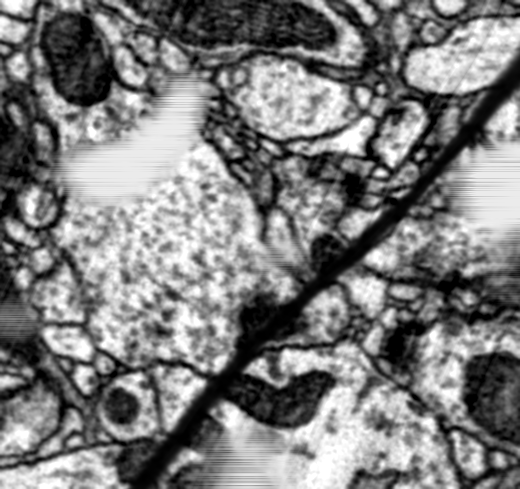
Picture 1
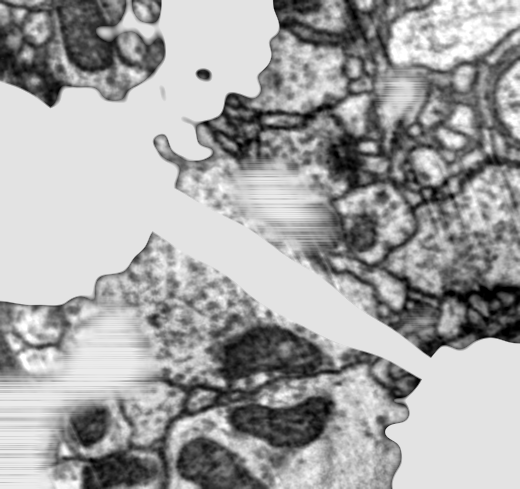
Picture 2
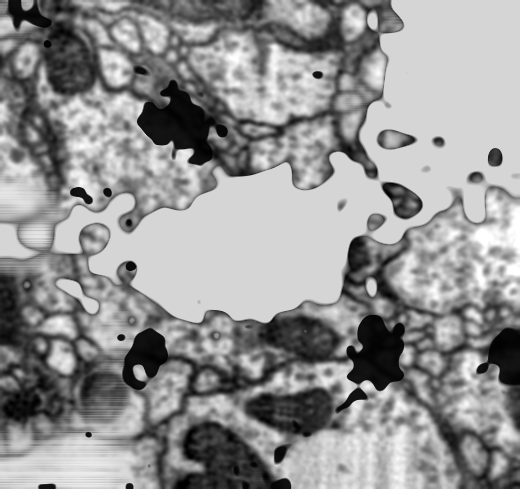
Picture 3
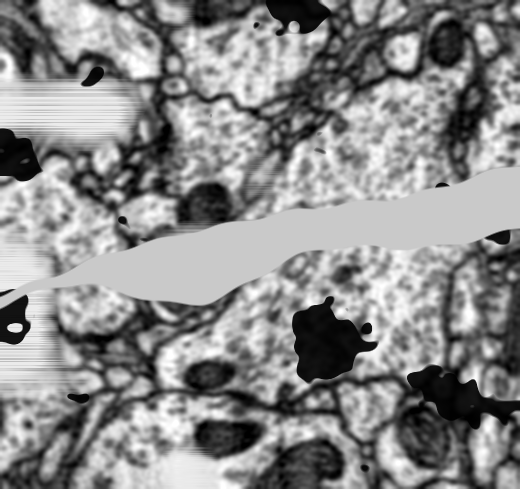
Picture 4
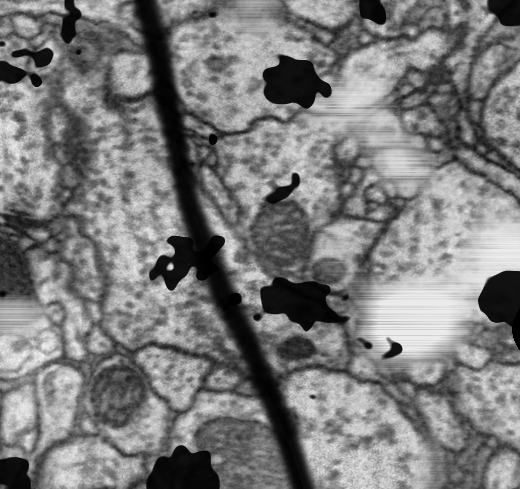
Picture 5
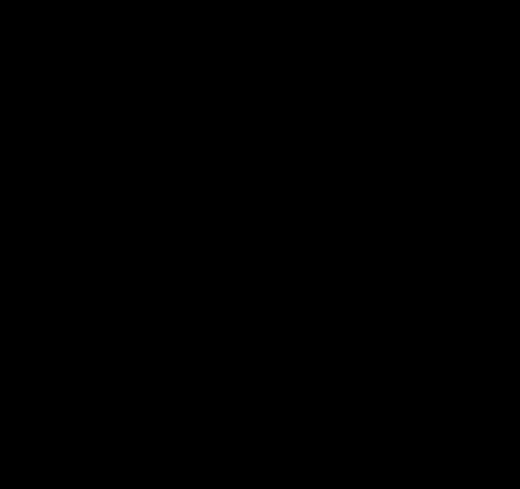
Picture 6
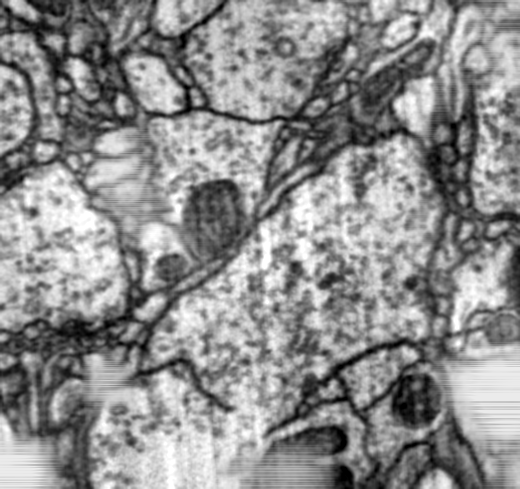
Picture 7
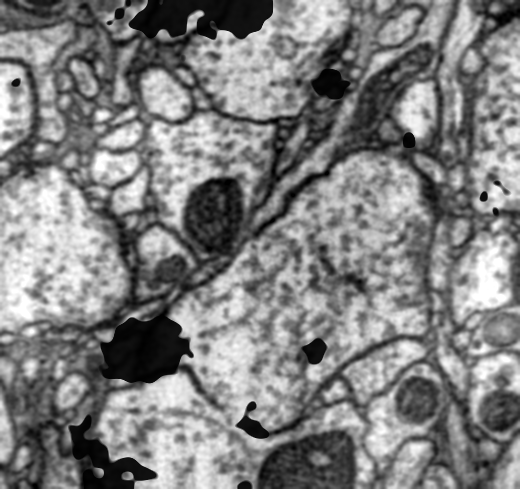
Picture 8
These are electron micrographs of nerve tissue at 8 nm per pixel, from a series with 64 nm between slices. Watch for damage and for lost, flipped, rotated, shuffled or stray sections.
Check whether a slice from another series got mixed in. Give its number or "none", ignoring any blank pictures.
none

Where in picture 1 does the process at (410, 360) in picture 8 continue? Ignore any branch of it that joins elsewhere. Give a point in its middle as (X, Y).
(185, 397)

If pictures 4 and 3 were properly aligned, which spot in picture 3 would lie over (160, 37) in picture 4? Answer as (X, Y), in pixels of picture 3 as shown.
(356, 55)

